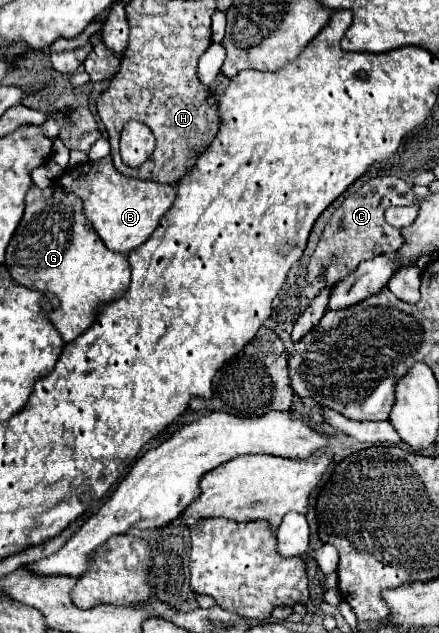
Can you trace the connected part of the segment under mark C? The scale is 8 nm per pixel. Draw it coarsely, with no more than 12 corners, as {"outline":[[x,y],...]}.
{"outline":[[377,176],[347,196],[309,260],[305,294],[359,262],[397,252],[383,212],[413,204],[403,178]]}

